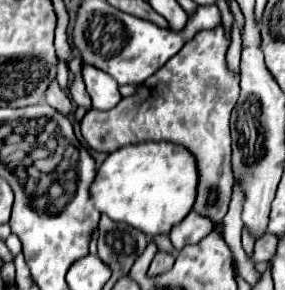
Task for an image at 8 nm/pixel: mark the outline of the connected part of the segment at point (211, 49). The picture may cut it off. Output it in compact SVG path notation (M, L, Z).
M219 24L211 30L199 30L161 70L153 74L147 82L137 86L137 92L129 98L123 98L113 110L97 112L89 110L81 122L81 132L87 144L97 152L111 152L117 146L137 144L137 142L175 142L185 146L197 160L199 170L199 184L197 184L197 198L193 210L213 224L219 224L227 214L227 206L231 202L231 134L229 134L229 116L239 96L239 78L233 76L225 66L225 50L229 46L229 30Z

